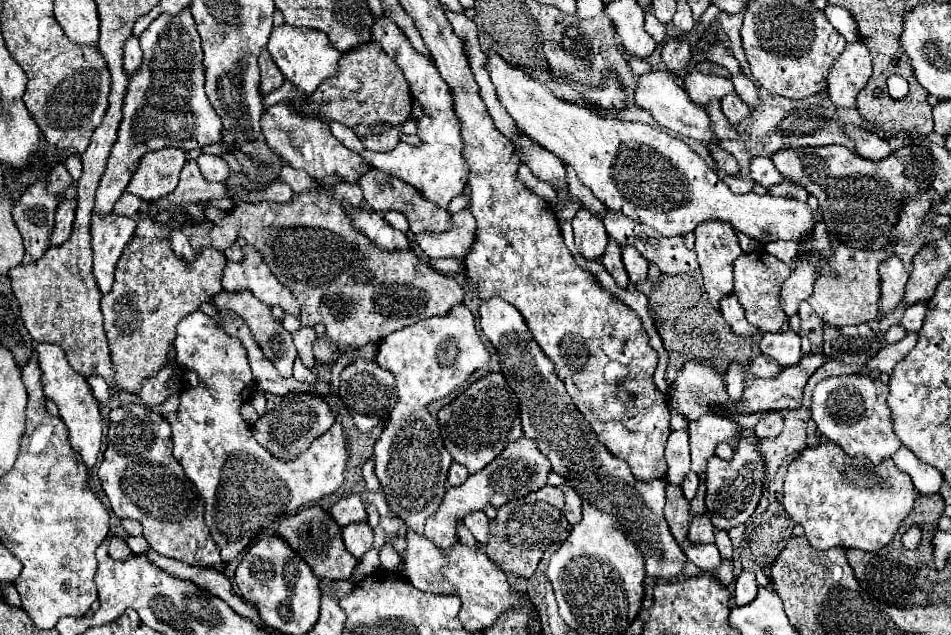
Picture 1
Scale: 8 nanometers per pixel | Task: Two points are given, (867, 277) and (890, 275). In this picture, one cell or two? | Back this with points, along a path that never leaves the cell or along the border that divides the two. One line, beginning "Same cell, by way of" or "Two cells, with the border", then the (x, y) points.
Two cells, with the border (879, 318), (878, 299), (880, 296), (880, 276), (878, 273), (878, 267), (883, 260), (886, 260), (887, 258), (890, 258), (892, 255), (894, 255)

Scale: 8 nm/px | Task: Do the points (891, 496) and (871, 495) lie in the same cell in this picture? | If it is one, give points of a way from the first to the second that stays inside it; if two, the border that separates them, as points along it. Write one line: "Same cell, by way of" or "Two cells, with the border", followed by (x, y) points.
Same cell, by way of (881, 495)

